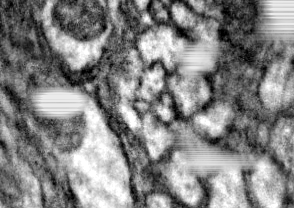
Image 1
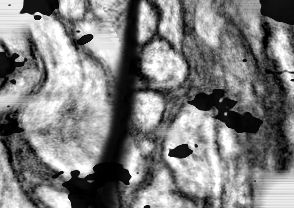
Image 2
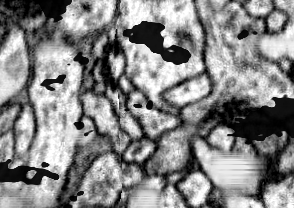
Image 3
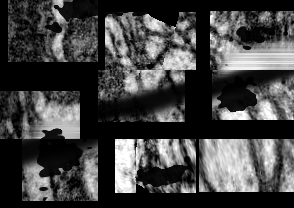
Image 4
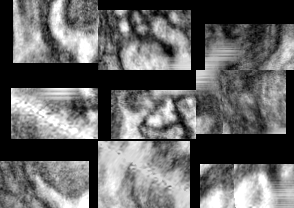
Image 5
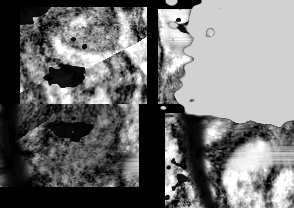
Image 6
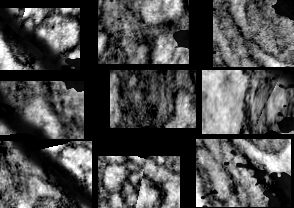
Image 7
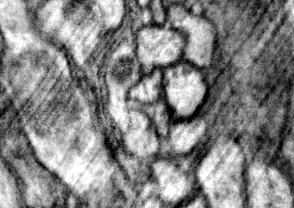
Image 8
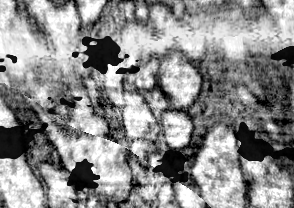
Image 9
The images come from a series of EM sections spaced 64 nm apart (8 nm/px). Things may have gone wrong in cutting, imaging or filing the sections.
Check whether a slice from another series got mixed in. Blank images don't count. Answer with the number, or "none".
3

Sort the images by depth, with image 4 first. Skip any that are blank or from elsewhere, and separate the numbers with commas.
4, 1, 7, 5, 6, 8, 9, 2

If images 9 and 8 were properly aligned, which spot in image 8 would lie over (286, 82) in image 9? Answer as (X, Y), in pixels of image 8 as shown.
(291, 86)

